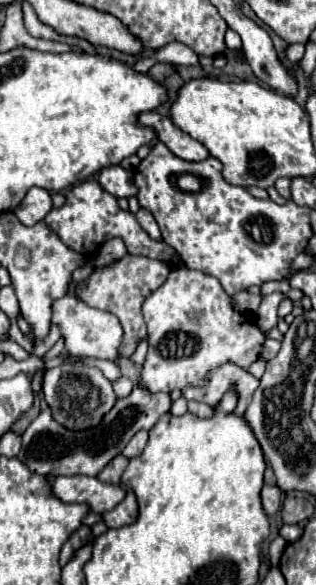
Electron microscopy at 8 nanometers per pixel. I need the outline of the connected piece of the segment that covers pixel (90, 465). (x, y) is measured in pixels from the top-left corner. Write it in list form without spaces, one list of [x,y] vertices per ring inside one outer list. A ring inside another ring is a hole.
[[[134,387],[134,391],[130,393],[130,397],[116,401],[116,405],[102,417],[100,425],[96,425],[94,429],[84,429],[84,431],[72,431],[66,429],[64,425],[60,425],[54,417],[52,411],[46,409],[42,411],[26,429],[26,433],[22,435],[22,449],[18,453],[18,459],[24,461],[34,473],[38,475],[98,475],[118,453],[122,453],[122,449],[126,447],[126,443],[140,431],[140,429],[152,429],[158,421],[158,417],[162,417],[162,413],[170,411],[170,397],[154,397],[150,393],[142,393],[140,387]]]

